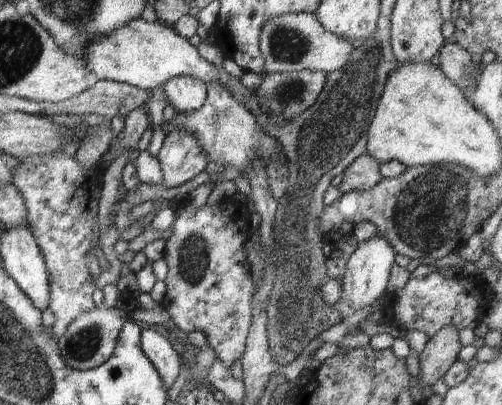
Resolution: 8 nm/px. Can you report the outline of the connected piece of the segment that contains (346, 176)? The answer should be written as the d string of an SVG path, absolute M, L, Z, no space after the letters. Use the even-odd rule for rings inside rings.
M368 154L357 157L342 173L342 181L338 185L340 193L372 189L383 178L380 175L380 165Z

